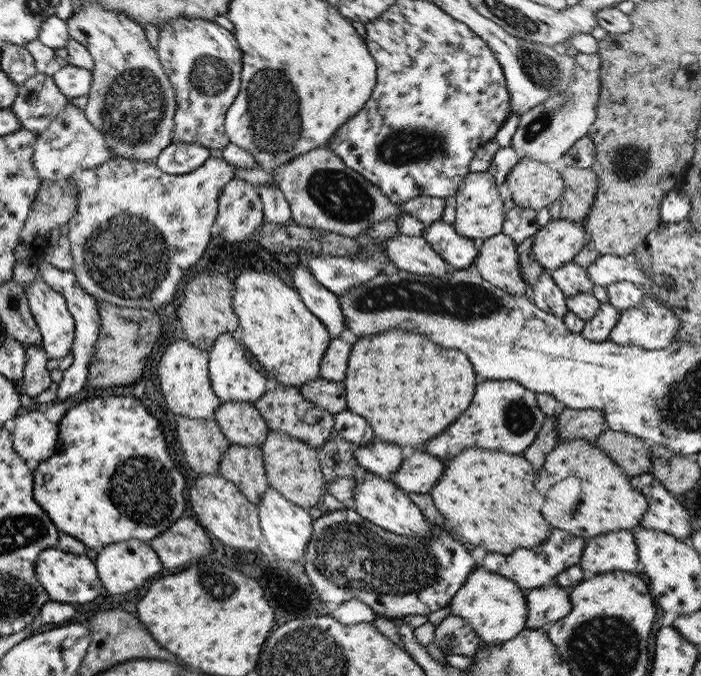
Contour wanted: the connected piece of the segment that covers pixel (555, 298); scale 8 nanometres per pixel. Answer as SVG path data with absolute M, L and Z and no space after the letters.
M541 270L539 279L533 283L530 291L528 299L535 303L539 310L560 318L567 312L566 296L557 288L549 271Z

